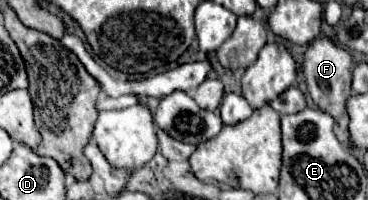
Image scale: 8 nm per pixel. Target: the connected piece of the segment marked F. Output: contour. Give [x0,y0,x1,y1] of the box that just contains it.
[303,37,351,145]

